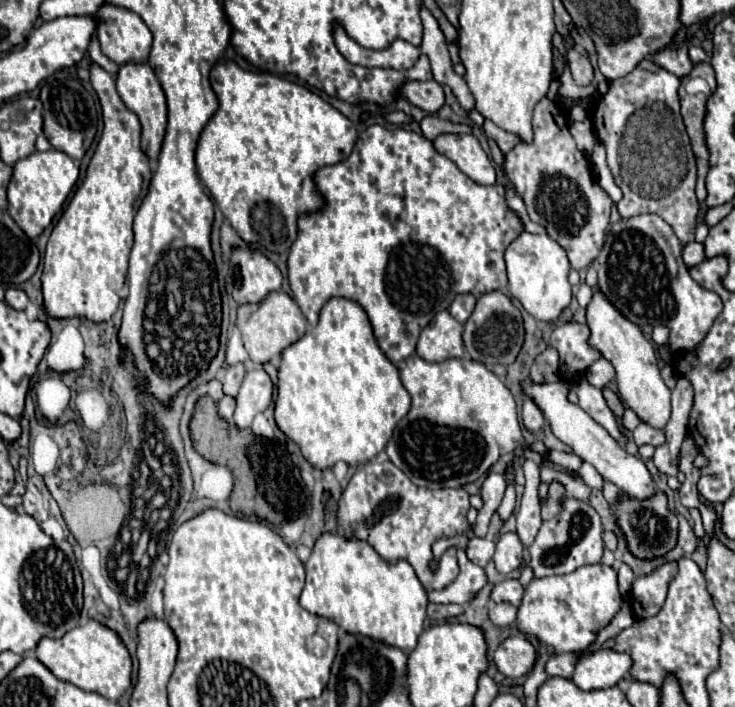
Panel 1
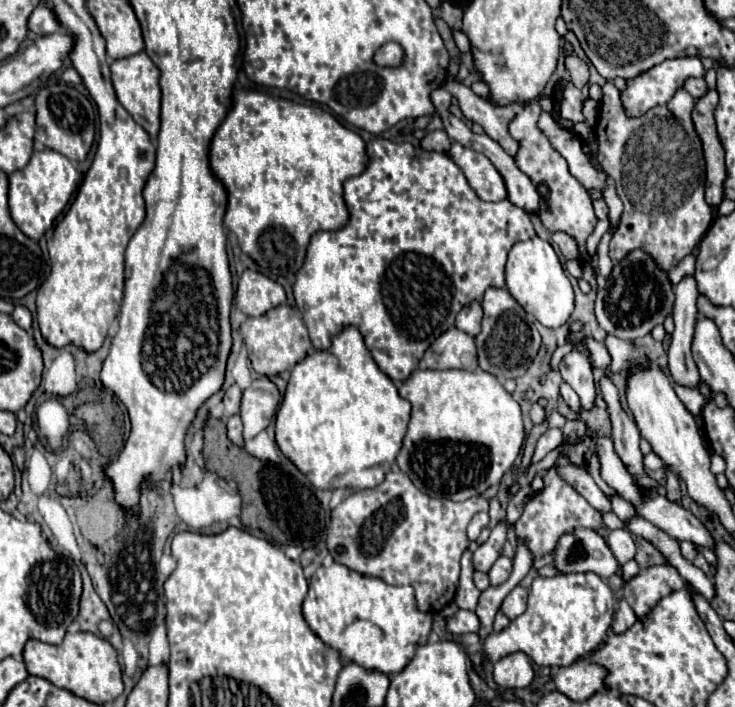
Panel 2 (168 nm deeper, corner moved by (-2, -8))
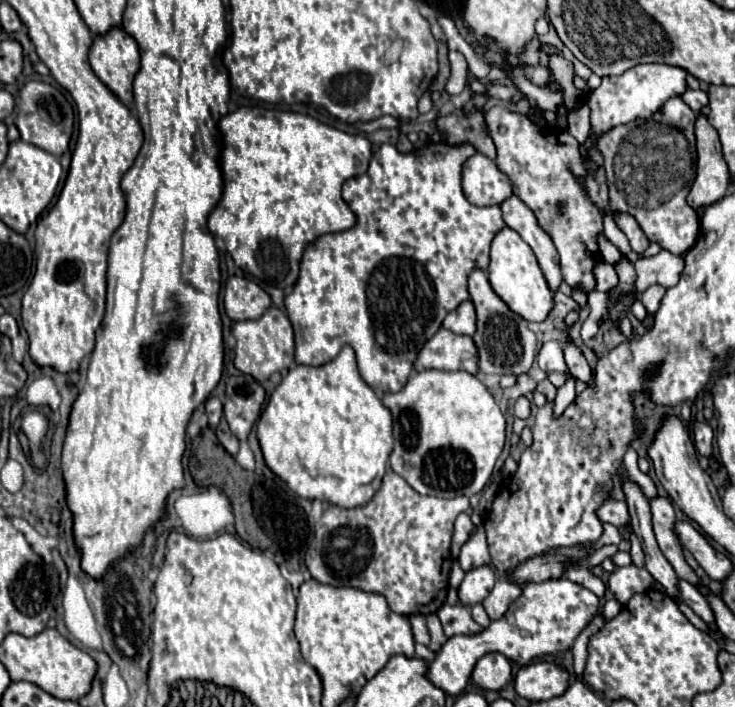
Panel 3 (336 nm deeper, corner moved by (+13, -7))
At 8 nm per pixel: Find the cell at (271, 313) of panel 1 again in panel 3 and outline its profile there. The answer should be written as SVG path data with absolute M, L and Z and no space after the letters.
M269 307L261 319L251 321L237 321L233 323L233 335L237 339L235 345L235 367L241 373L247 373L255 377L257 381L269 379L273 373L281 373L291 367L295 361L295 345L293 345L293 327L287 319L287 313L283 313L277 307Z

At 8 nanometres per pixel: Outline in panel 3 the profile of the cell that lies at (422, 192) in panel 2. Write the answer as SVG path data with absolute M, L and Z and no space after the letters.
M427 143L421 149L415 149L411 153L401 153L401 151L397 151L395 145L381 145L379 151L373 153L367 175L351 177L343 183L343 199L351 207L351 211L355 213L357 223L347 231L319 235L315 241L311 241L307 245L307 249L303 253L303 259L301 259L299 279L297 279L293 291L285 297L287 315L289 315L289 321L293 323L293 329L295 329L295 361L297 363L323 365L323 363L335 359L337 353L341 351L341 347L345 343L349 343L355 349L359 373L361 373L363 381L369 387L373 387L377 391L399 391L407 383L407 377L413 369L413 361L415 361L417 353L437 333L445 315L449 311L453 311L457 305L461 305L463 301L469 299L469 293L467 293L469 273L473 269L483 269L483 271L487 269L491 241L501 229L505 229L501 207L497 207L497 205L493 205L493 207L475 207L465 199L465 195L461 191L461 165L473 153L475 153L475 149L471 145L459 145L457 147L457 145L447 145L447 143Z

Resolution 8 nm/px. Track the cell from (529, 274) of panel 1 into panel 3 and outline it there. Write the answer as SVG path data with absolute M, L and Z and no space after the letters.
M505 227L495 235L491 243L491 263L487 275L493 291L513 313L535 323L547 319L549 311L553 309L553 291L545 283L545 275L537 263L537 257L533 255L533 249L521 239L521 235L517 235L517 231Z

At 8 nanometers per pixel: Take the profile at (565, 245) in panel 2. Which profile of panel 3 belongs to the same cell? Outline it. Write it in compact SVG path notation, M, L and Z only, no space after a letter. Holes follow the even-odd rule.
M501 105L485 111L485 133L497 147L495 165L509 175L515 193L529 205L539 225L555 243L561 255L563 279L571 287L591 291L595 287L591 269L601 259L595 237L603 231L603 215L585 199L585 191L581 191L577 179L573 179L573 171L585 171L585 167L581 167L577 139L573 139L569 131L542 133L527 115L511 113ZM499 127L505 127L505 133L501 133ZM557 205L561 205L561 209L557 209Z

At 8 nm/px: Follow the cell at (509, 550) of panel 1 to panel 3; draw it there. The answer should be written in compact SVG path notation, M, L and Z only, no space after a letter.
M491 565L475 567L473 571L467 571L461 587L459 587L459 599L463 605L473 607L485 599L485 595L495 585L495 573Z

